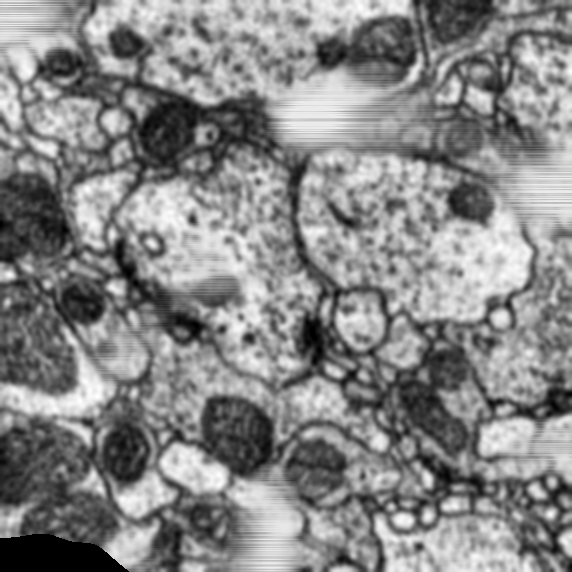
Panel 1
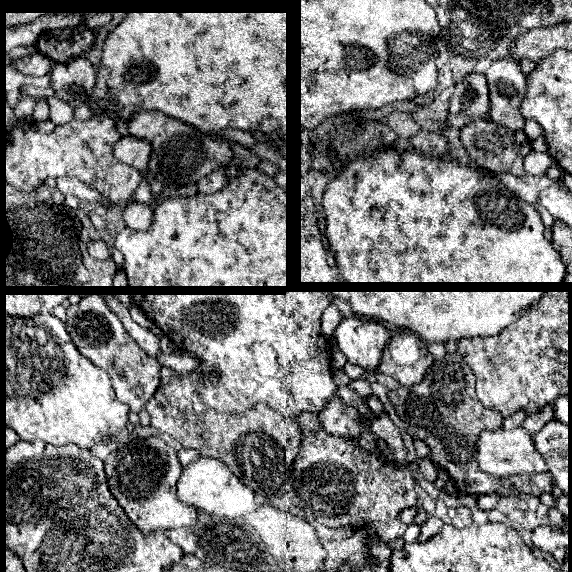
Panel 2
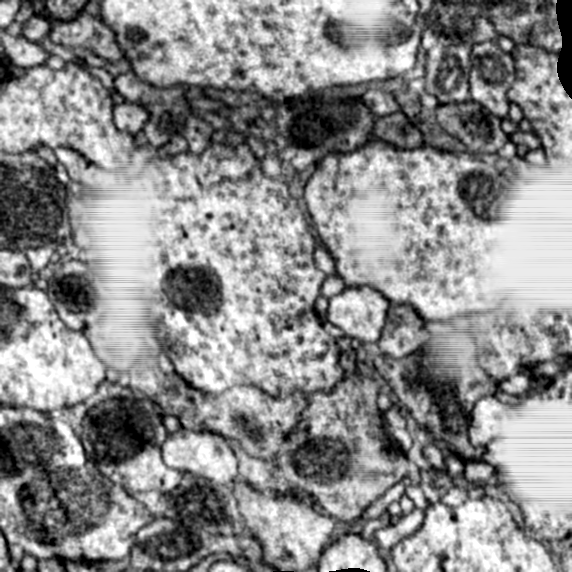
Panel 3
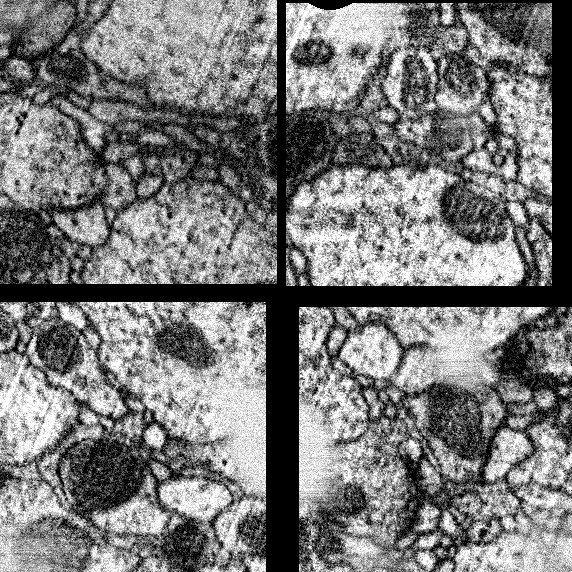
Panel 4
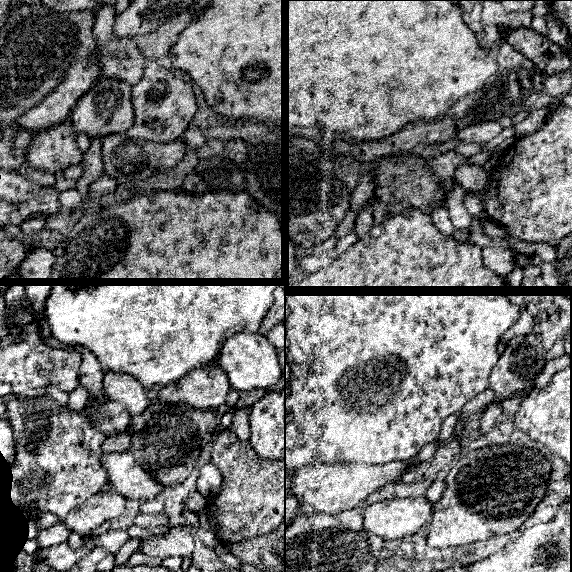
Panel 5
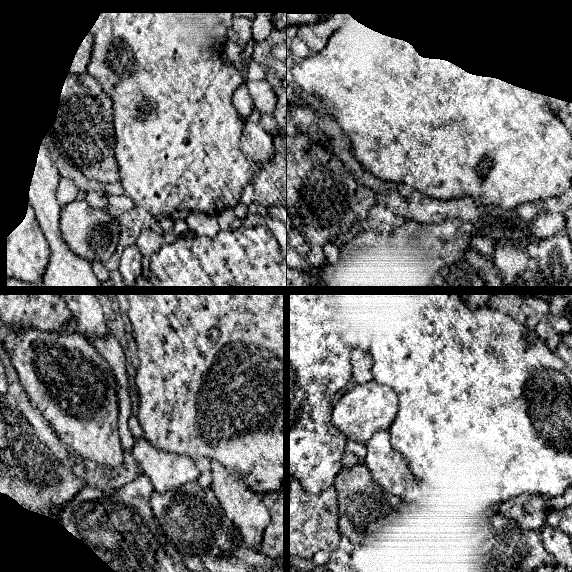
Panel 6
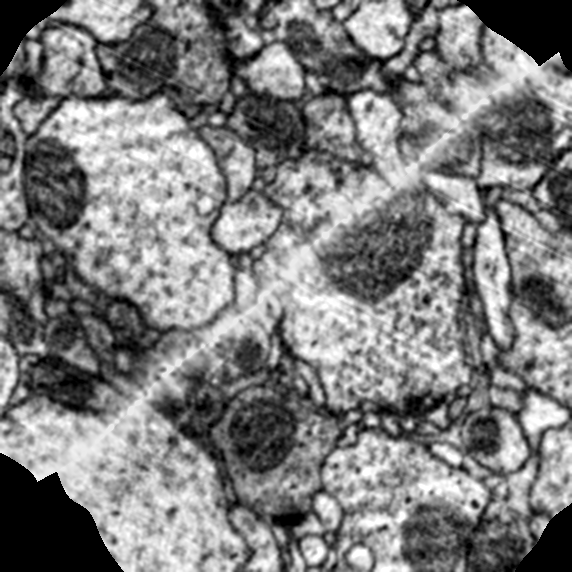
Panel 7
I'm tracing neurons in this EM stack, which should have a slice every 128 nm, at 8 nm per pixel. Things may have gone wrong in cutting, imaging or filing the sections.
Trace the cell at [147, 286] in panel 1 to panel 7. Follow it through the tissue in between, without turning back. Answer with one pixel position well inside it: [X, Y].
[368, 264]

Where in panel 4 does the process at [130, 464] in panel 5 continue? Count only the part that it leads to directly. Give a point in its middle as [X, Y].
[508, 448]

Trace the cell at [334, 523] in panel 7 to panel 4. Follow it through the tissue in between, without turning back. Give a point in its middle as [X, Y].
[116, 152]

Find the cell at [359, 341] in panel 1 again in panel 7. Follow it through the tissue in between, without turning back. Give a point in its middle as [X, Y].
[241, 225]

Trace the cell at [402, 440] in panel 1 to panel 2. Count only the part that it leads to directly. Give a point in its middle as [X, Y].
[428, 469]

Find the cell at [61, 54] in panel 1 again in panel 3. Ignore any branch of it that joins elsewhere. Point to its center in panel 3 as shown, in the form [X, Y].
[91, 33]

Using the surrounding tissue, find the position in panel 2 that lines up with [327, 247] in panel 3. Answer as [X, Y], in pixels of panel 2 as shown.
[349, 265]

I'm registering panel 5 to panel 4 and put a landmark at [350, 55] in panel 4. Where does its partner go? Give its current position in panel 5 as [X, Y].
[215, 79]

